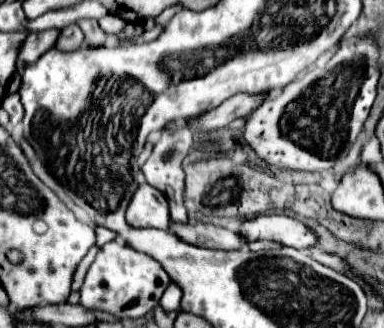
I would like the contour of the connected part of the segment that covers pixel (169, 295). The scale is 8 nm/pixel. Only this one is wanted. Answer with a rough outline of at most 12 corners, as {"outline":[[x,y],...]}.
{"outline":[[170,282],[162,294],[164,310],[178,310],[182,300],[180,286]]}

